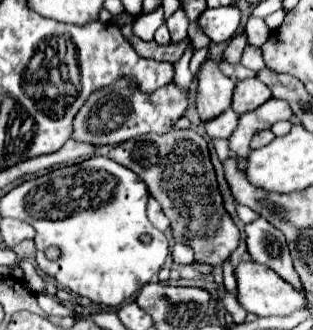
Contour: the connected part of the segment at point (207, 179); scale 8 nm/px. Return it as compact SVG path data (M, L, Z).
M193 129L169 131L163 135L141 135L129 139L109 151L109 159L135 171L149 187L149 193L163 205L171 219L175 241L187 243L195 249L195 261L207 265L221 265L239 245L239 229L223 207L215 171L209 161L207 139Z

